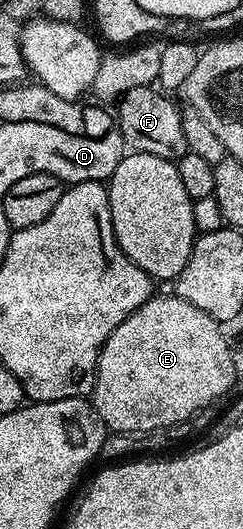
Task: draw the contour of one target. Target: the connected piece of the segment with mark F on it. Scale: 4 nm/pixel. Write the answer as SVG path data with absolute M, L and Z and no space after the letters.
M151 85L134 87L118 99L117 120L123 144L128 150L178 162L188 152L185 130L182 127L183 114L166 96L170 97Z

